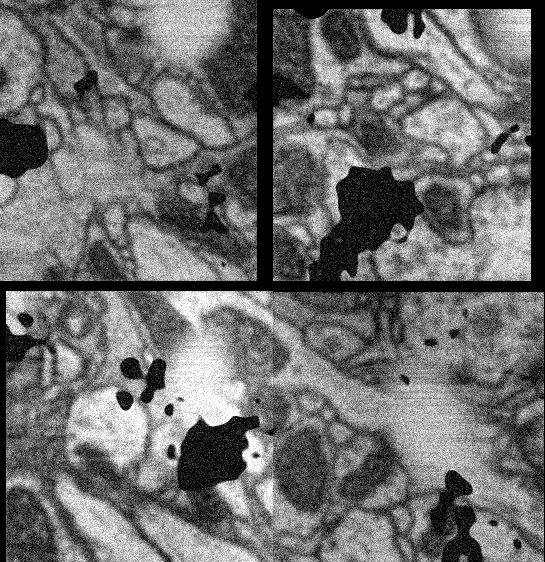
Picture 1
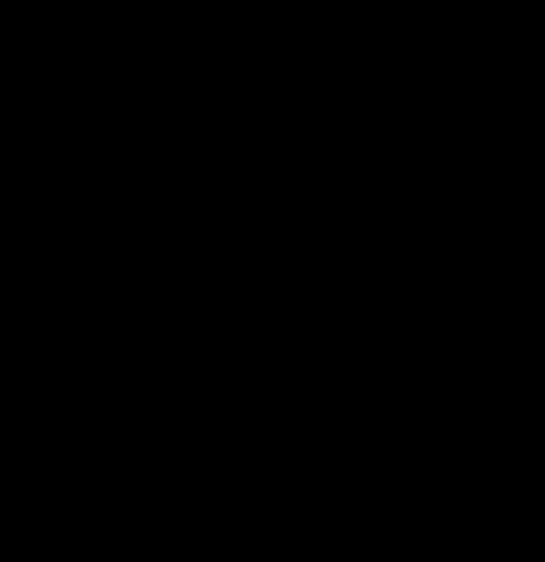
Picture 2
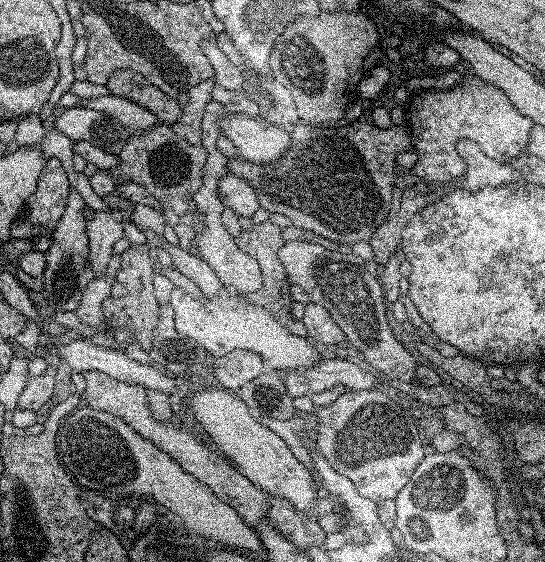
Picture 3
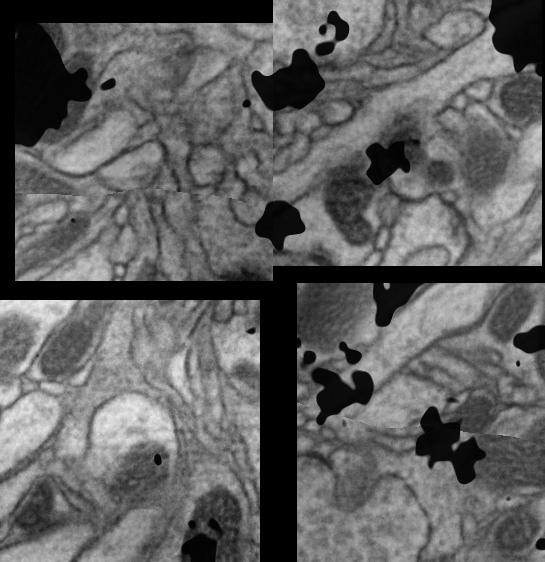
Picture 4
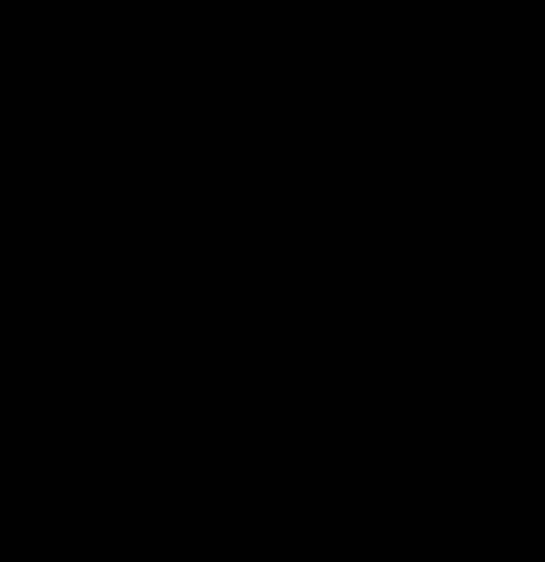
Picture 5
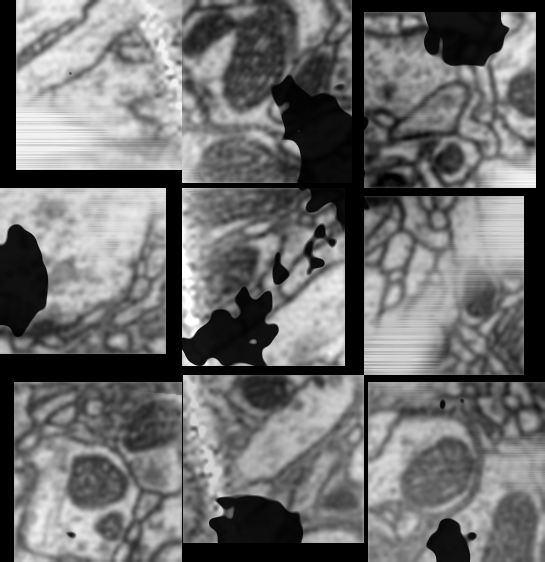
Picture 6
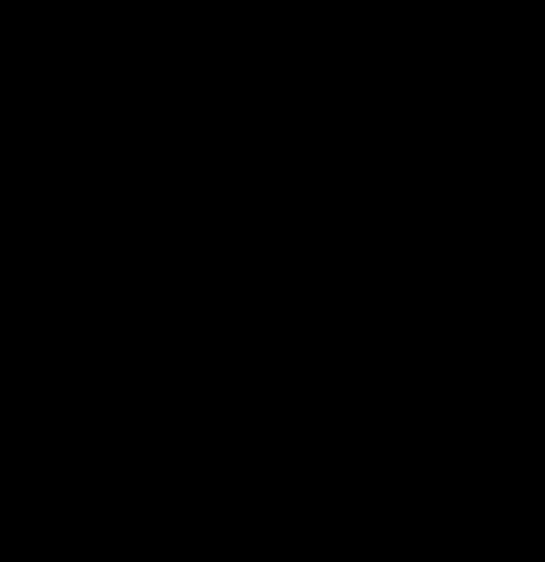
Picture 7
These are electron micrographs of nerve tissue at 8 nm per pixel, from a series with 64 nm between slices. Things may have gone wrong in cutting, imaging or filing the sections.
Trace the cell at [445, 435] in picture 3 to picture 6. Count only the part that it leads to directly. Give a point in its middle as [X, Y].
[47, 429]

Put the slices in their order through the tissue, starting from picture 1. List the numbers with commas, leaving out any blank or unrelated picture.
1, 4, 6, 3

